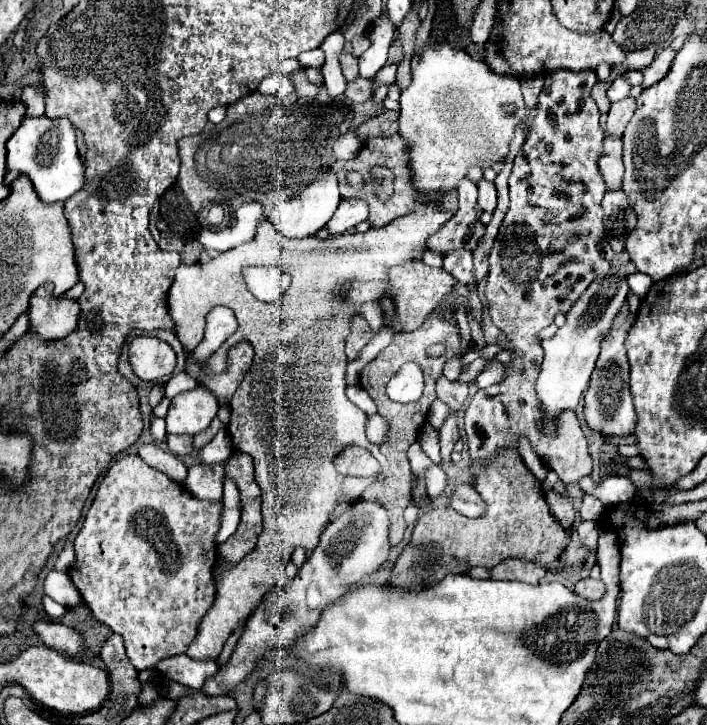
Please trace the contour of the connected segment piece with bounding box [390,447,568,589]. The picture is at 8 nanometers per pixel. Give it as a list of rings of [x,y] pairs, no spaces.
[[[514,447],[498,449],[498,453],[490,461],[484,461],[484,463],[472,461],[472,465],[468,469],[470,469],[472,485],[484,501],[484,515],[480,515],[478,519],[468,518],[445,507],[424,513],[416,523],[412,541],[404,547],[402,555],[398,557],[398,561],[394,565],[394,575],[390,579],[390,585],[420,589],[420,587],[438,583],[448,573],[464,573],[468,567],[480,565],[480,567],[492,569],[504,559],[522,559],[522,561],[532,561],[532,563],[550,567],[560,557],[560,553],[564,551],[564,547],[568,543],[568,535],[562,529],[562,525],[552,517],[548,503],[544,499],[540,481],[524,465],[524,461],[520,459],[520,455]]]

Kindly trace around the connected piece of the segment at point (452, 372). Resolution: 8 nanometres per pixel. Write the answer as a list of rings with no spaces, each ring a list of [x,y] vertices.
[[[465,353],[448,360],[443,369],[443,375],[450,381],[455,381],[462,372],[462,358]]]

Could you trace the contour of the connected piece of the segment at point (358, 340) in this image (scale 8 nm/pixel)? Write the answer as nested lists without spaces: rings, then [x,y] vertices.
[[[362,315],[352,317],[350,333],[346,337],[346,357],[352,361],[358,357],[362,347],[374,337],[374,331],[368,327],[368,321]]]

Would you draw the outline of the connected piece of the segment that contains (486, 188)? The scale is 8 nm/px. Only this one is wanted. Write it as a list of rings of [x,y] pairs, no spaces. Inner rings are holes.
[[[480,179],[478,181],[478,205],[482,211],[494,211],[496,209],[496,187],[494,183]]]

